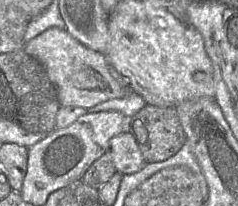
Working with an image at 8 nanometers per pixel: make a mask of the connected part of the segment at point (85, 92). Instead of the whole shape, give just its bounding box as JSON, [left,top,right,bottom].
[23,27,133,108]

